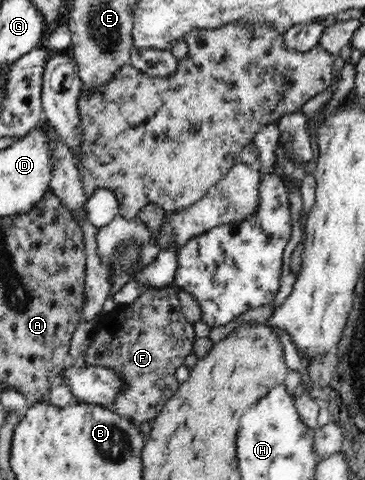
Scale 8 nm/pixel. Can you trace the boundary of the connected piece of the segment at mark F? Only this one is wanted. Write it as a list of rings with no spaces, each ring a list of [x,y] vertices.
[[[174,286],[150,288],[142,292],[135,301],[116,306],[112,312],[105,315],[100,314],[93,326],[90,342],[79,359],[84,366],[101,366],[119,374],[121,389],[109,407],[116,414],[137,424],[155,419],[165,402],[178,388],[179,383],[174,374],[184,364],[184,358],[193,352],[193,343],[197,340],[193,324],[182,313],[177,293],[178,289]]]

